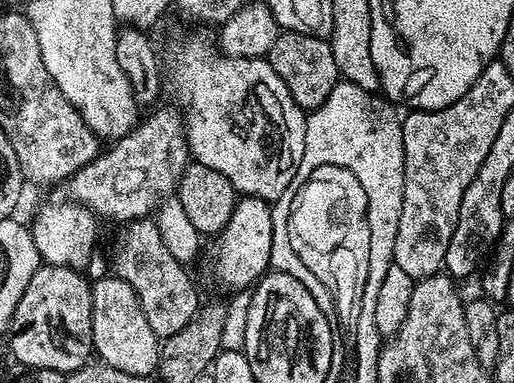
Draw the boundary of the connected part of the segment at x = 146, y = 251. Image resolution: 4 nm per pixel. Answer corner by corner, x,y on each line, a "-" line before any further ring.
135,221
125,224
123,231
126,232
122,235
122,247
114,251
113,274
132,285
142,303
144,317
148,317
148,325
152,325
152,333
156,333
159,340
180,333
180,329
197,315
200,306
198,291
186,272
189,270
168,253
168,245
164,245
164,237
160,237
157,222

